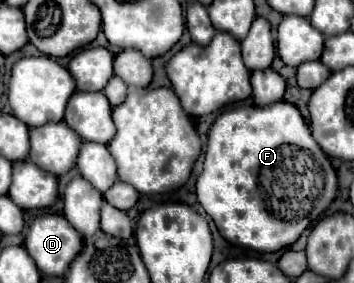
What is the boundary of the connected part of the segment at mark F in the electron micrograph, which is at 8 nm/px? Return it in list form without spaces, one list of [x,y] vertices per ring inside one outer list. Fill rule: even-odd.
[[[281,100],[273,106],[238,106],[225,110],[213,122],[203,172],[197,178],[197,200],[227,242],[257,252],[277,252],[287,248],[327,210],[335,194],[337,174],[293,104]]]

